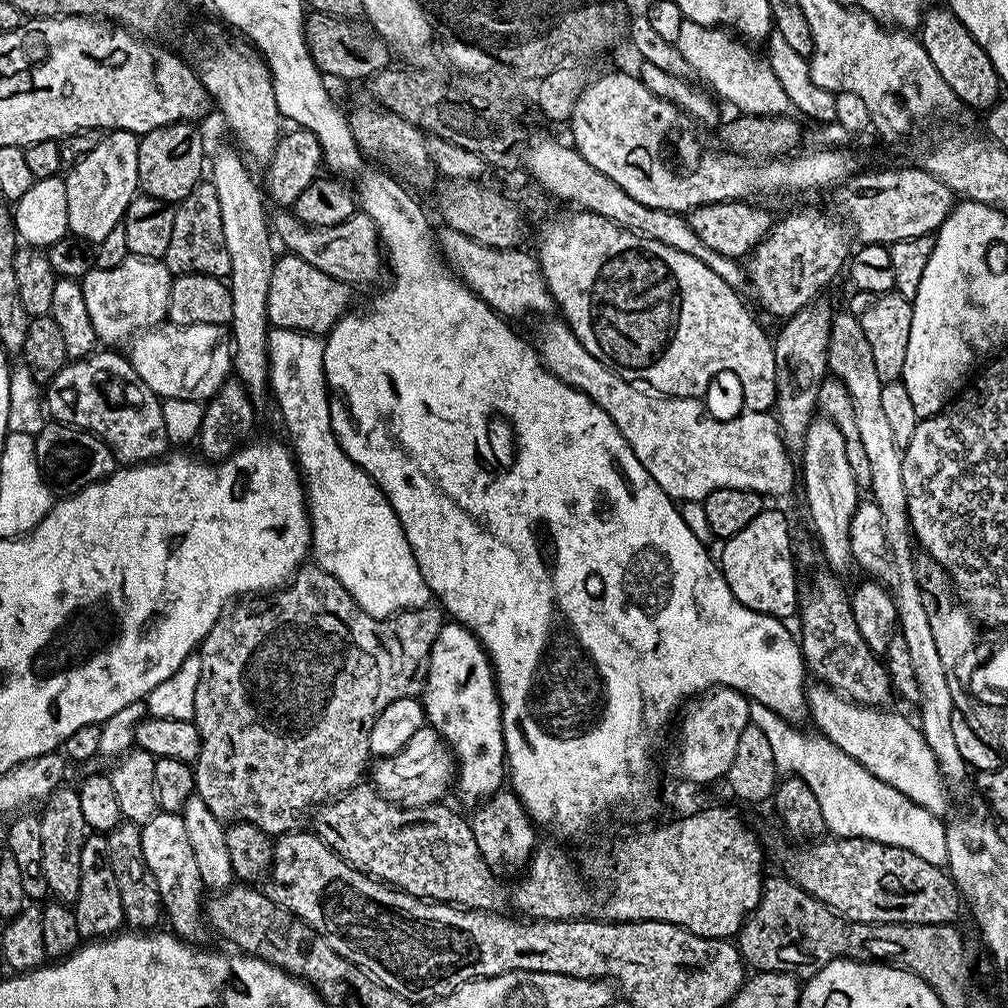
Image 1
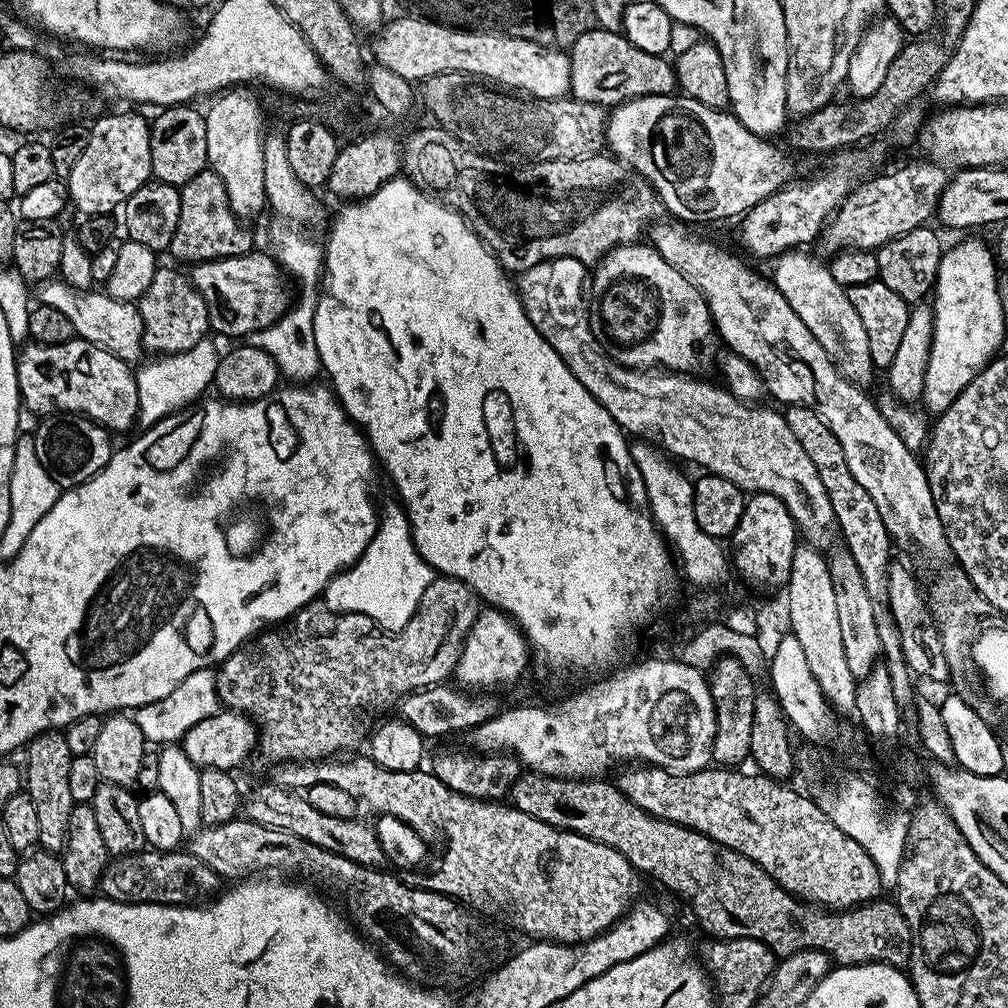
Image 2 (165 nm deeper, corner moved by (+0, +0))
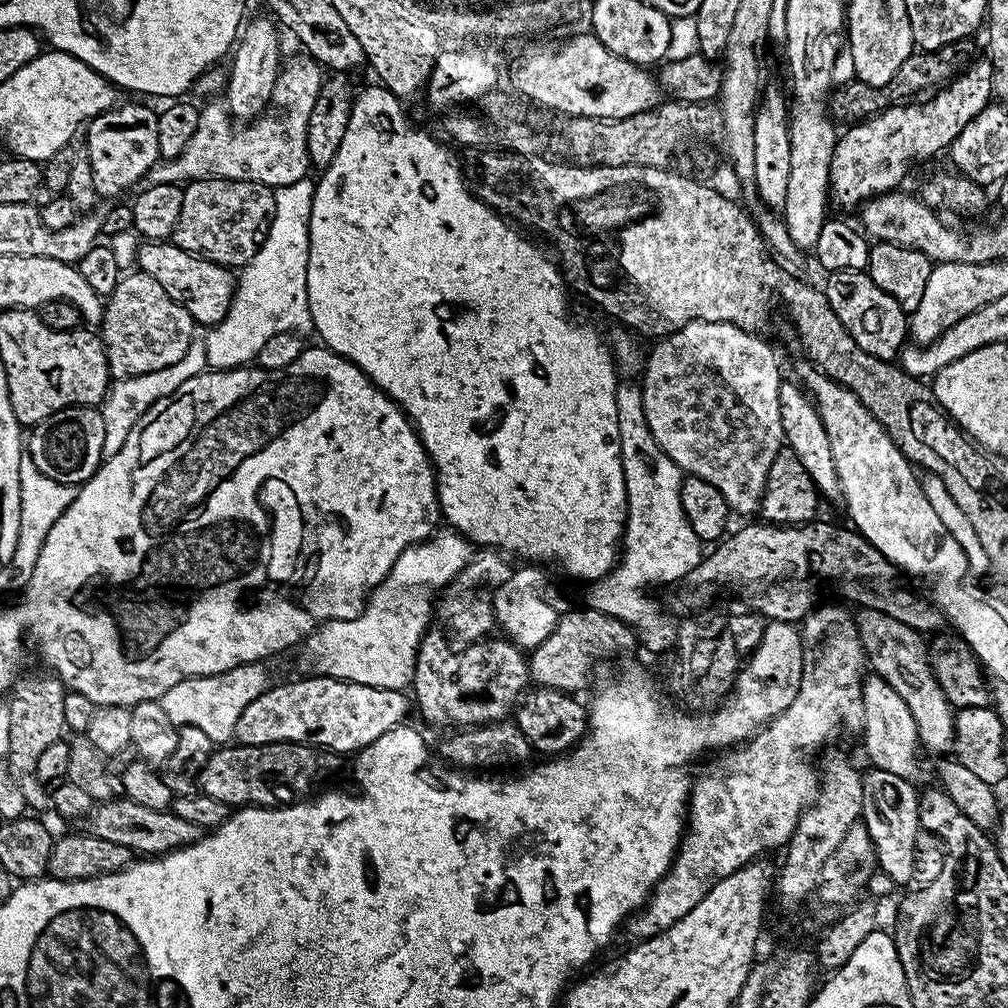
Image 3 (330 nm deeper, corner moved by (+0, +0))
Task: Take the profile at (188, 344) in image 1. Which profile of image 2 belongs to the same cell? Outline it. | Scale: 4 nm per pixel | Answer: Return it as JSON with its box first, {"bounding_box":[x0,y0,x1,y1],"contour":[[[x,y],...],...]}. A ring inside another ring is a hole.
{"bounding_box":[39,278,145,362],"contour":[[[53,278],[47,283],[41,283],[39,303],[46,306],[54,306],[54,310],[62,310],[70,322],[74,322],[76,336],[81,340],[90,342],[99,348],[105,348],[110,354],[118,358],[135,362],[140,352],[145,351],[144,346],[144,323],[140,317],[140,309],[135,303],[126,300],[115,300],[107,291],[88,290],[81,291],[79,288],[71,288],[59,278]]]}

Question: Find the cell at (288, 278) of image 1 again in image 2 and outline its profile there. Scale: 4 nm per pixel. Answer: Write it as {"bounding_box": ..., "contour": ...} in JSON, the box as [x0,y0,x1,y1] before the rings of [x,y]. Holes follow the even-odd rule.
{"bounding_box":[190,250,289,338],"contour":[[[253,250],[234,258],[207,260],[191,265],[190,279],[206,302],[208,327],[213,333],[247,338],[251,332],[261,332],[264,328],[269,328],[288,311],[289,281],[276,263],[276,257],[264,252]]]}

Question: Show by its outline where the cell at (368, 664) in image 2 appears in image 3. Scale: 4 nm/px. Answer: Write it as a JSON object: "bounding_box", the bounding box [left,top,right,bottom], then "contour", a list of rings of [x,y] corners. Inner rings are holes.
{"bounding_box":[438,550,514,645],"contour":[[[480,550],[469,560],[468,565],[457,574],[444,589],[438,600],[438,616],[444,619],[443,627],[453,637],[457,636],[461,645],[475,644],[485,639],[493,627],[497,627],[496,603],[506,582],[510,582],[514,568],[496,550]]]}

